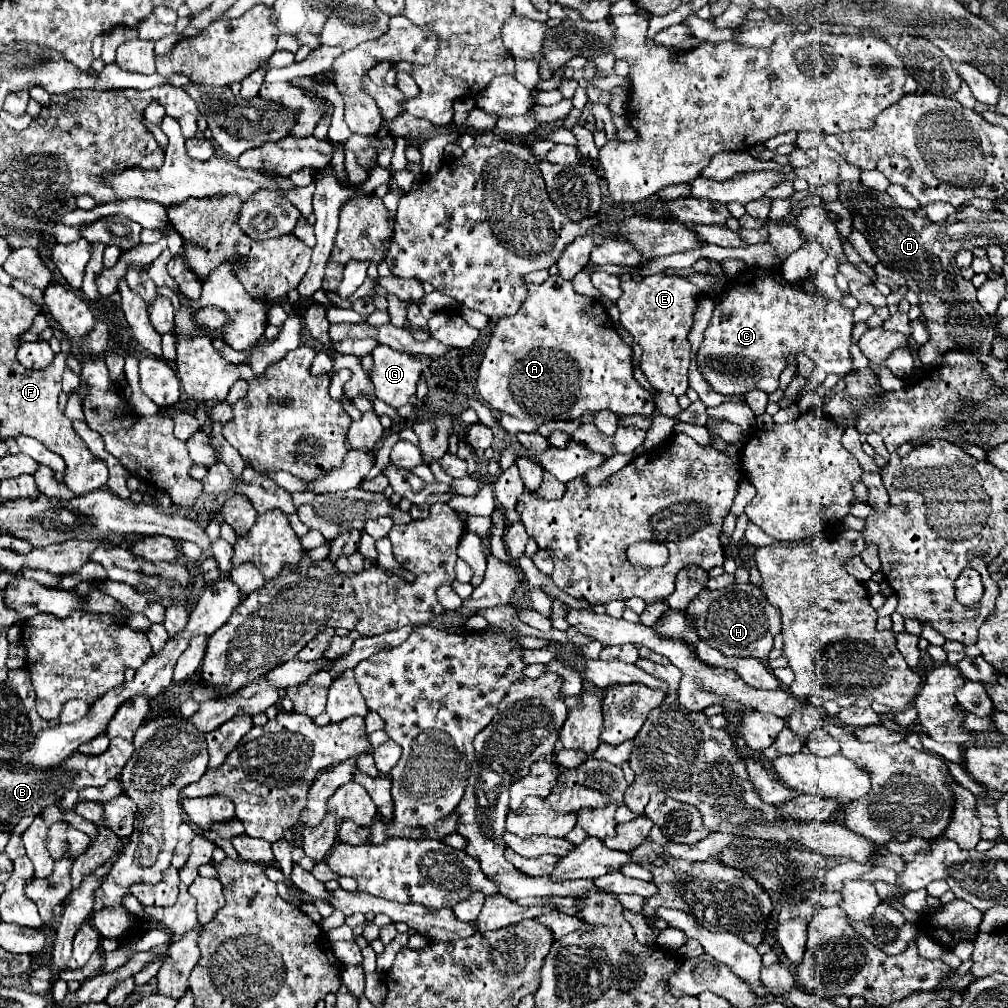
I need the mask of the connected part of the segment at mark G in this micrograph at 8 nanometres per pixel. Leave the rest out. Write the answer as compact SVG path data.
M378 344L372 356L372 382L376 388L376 396L392 408L408 404L414 398L418 380L422 376L420 360L410 358L402 352L394 352L390 346L384 344Z

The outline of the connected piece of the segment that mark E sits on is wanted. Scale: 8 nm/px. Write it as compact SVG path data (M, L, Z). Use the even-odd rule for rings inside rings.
M652 274L642 282L624 280L622 298L616 302L620 308L620 324L642 346L640 370L648 382L660 390L680 396L688 390L688 366L690 366L690 342L688 334L694 326L694 312L700 302L700 290L682 276Z

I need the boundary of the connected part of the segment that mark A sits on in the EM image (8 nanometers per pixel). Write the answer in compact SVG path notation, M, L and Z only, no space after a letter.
M548 276L542 284L528 284L528 298L512 316L502 316L492 332L484 360L478 370L480 396L500 412L514 418L550 416L554 420L574 420L596 410L610 410L618 416L652 414L652 394L644 390L632 372L632 348L620 338L608 318L606 308L588 296L574 292L572 282Z

